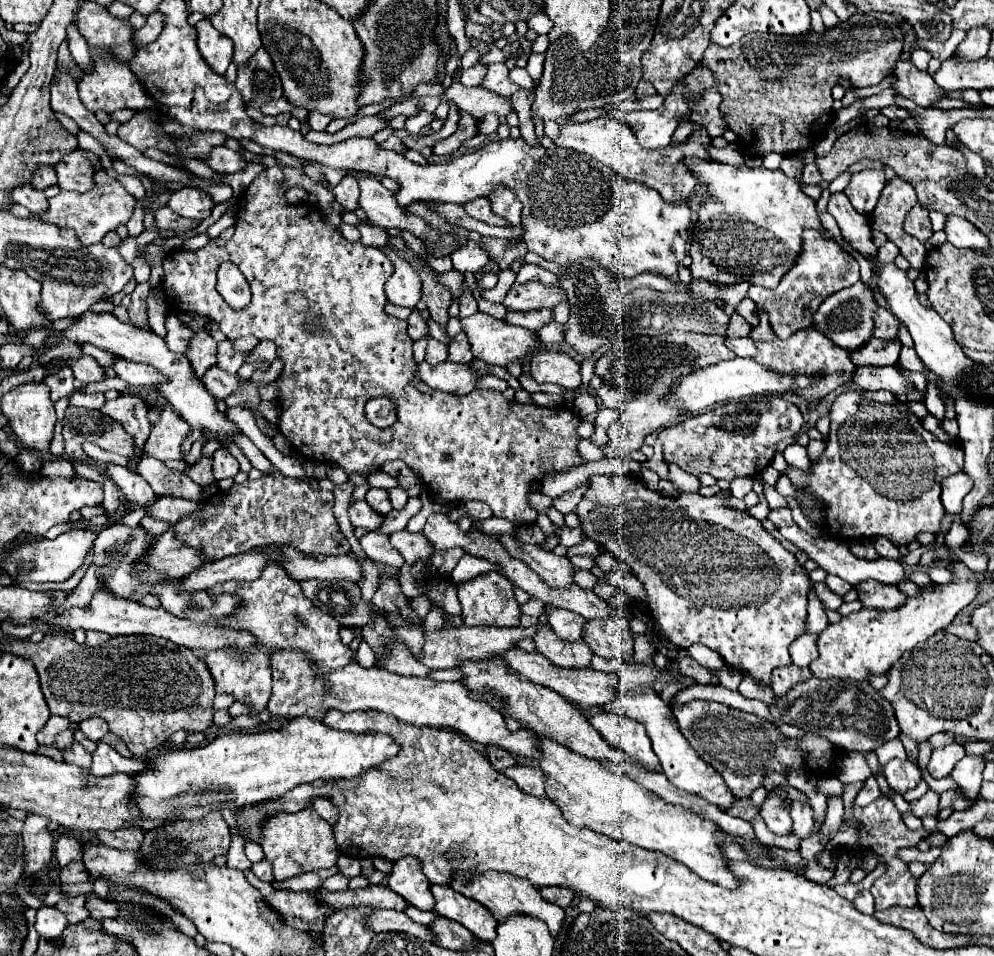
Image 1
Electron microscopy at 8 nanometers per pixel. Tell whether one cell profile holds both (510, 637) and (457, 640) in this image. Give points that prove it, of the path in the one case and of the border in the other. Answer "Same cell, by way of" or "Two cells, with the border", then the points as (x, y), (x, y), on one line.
Same cell, by way of (484, 638)

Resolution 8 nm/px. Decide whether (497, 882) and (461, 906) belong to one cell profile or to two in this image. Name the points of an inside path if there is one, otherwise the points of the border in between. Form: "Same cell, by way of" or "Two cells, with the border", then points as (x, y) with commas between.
Two cells, with the border (450, 886), (455, 891), (465, 894), (469, 899), (481, 903), (483, 907), (492, 912), (493, 917), (498, 923)

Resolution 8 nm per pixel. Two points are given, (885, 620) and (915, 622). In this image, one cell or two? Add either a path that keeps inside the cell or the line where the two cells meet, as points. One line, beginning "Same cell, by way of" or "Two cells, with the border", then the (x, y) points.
Same cell, by way of (900, 626)

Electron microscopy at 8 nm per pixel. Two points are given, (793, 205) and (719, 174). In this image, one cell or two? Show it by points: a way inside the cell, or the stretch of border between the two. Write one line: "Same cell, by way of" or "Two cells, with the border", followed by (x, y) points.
Same cell, by way of (776, 210), (754, 195)

